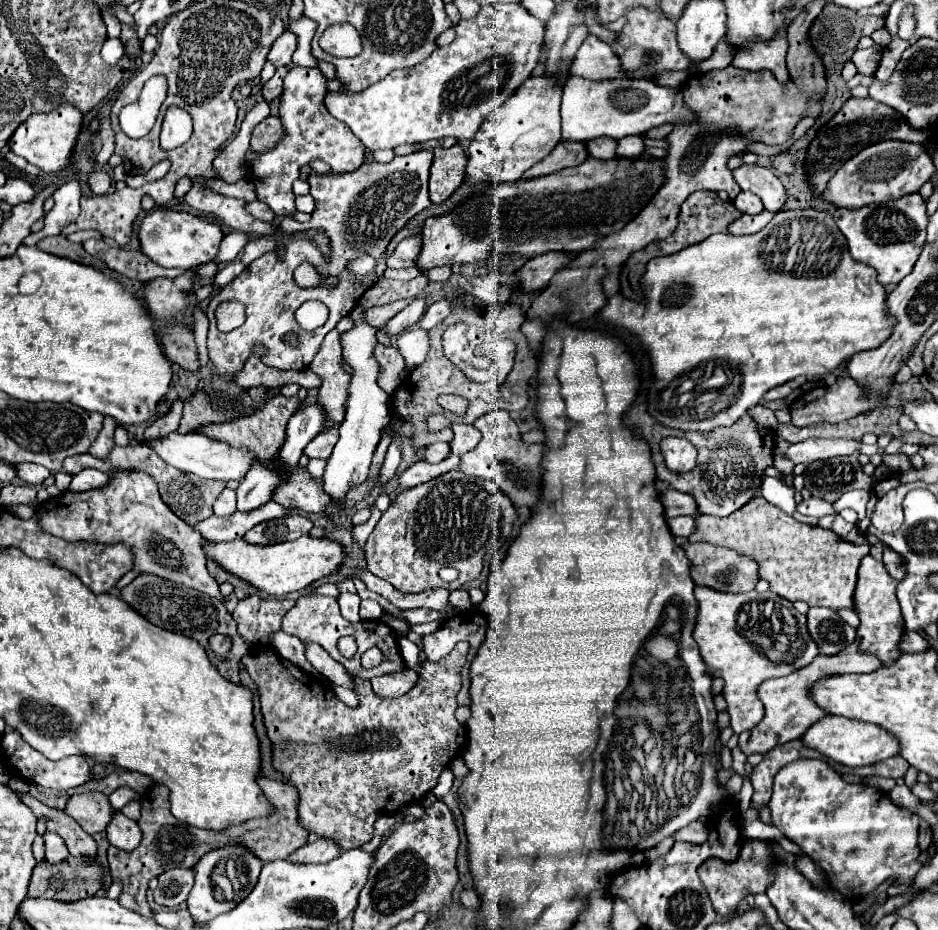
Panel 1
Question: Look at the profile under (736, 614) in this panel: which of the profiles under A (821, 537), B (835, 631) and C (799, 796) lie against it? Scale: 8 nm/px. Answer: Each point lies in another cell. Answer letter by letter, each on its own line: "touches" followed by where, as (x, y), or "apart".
A: touches (781, 596)
B: touches (811, 635)
C: apart

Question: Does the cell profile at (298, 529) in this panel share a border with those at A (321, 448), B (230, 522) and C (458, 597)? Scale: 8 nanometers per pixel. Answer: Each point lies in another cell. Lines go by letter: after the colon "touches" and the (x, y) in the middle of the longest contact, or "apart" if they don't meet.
A: apart
B: touches (267, 520)
C: apart

